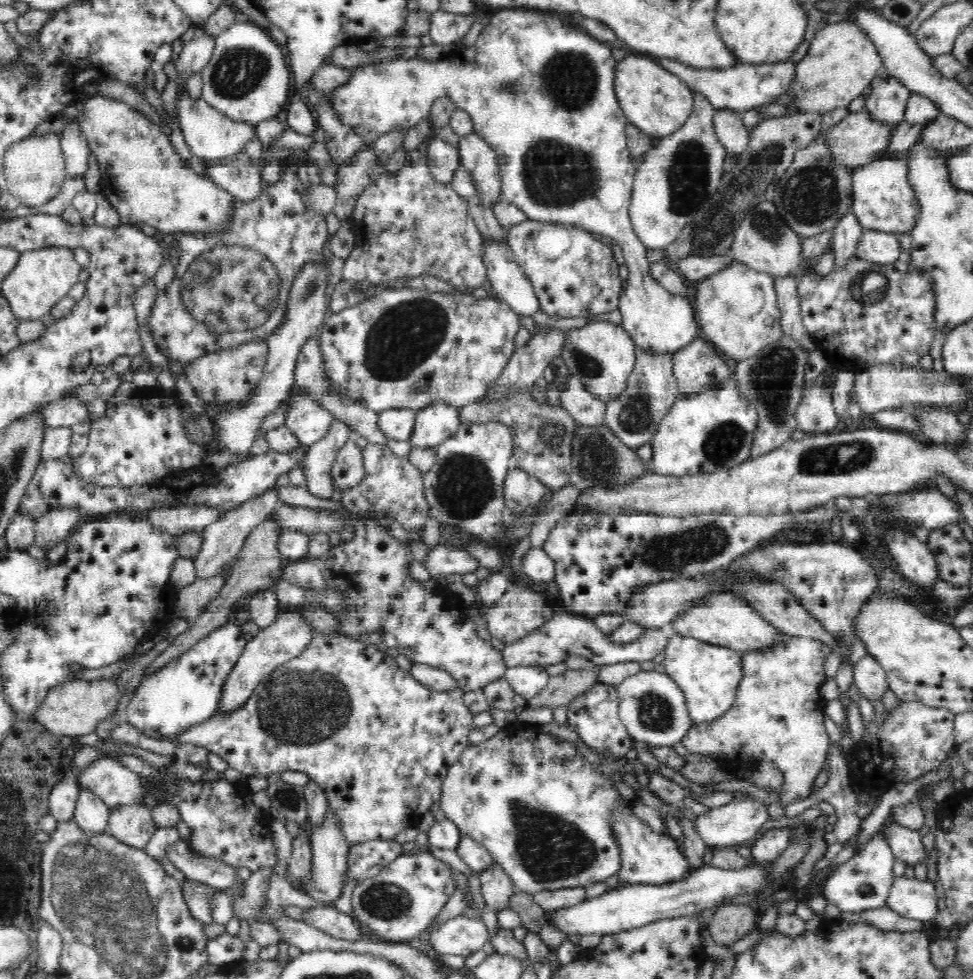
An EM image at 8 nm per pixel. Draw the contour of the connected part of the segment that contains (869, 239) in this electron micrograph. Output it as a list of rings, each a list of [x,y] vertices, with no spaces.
[[[863,230],[855,257],[876,265],[892,265],[898,262],[901,251],[898,238],[886,233],[876,233],[874,230]]]

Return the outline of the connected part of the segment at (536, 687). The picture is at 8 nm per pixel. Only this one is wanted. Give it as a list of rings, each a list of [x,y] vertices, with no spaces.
[[[524,665],[520,668],[507,668],[505,680],[510,687],[524,699],[532,699],[548,686],[550,676],[543,668],[536,665]]]

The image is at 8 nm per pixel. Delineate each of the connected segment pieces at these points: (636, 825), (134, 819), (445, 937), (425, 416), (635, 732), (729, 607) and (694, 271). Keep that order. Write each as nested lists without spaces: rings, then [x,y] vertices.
[[[630,808],[611,810],[611,827],[620,851],[621,870],[617,884],[668,885],[682,882],[690,876],[692,866],[680,854],[678,844],[667,832],[658,834],[650,829]]]
[[[130,804],[111,809],[106,832],[132,848],[144,850],[156,829],[150,806]]]
[[[464,915],[446,919],[440,926],[432,928],[429,942],[434,950],[442,954],[455,954],[467,957],[482,949],[486,941],[490,942],[489,928],[481,919],[472,919]]]
[[[434,404],[416,412],[414,424],[414,446],[440,446],[456,434],[462,425],[459,420],[458,408],[449,408],[442,404]]]
[[[640,672],[615,688],[619,699],[619,718],[633,740],[638,740],[638,744],[646,742],[652,746],[672,747],[672,744],[680,744],[694,726],[689,708],[686,707],[686,696],[667,674]]]
[[[710,593],[707,597],[700,597],[669,623],[672,624],[676,634],[696,638],[698,641],[712,645],[724,646],[739,655],[766,654],[769,651],[776,651],[783,644],[784,633],[762,618],[754,607],[747,605],[732,593]]]
[[[730,253],[713,256],[687,254],[676,260],[675,263],[676,268],[680,270],[680,274],[685,276],[688,282],[698,282],[727,267],[733,260],[734,258]]]

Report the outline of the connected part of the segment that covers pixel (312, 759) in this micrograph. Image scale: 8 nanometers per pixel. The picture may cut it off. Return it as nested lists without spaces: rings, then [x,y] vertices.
[[[317,633],[300,656],[294,658],[293,661],[280,665],[280,668],[266,677],[266,682],[262,682],[262,686],[258,686],[254,690],[254,698],[250,698],[247,705],[240,711],[228,717],[222,717],[216,712],[204,725],[198,725],[189,733],[176,736],[174,741],[176,743],[192,743],[207,748],[212,754],[217,754],[220,758],[226,760],[230,767],[240,771],[248,779],[268,778],[270,773],[280,774],[284,770],[305,772],[310,778],[310,782],[314,782],[327,798],[335,826],[339,828],[339,832],[343,833],[343,838],[348,845],[354,846],[370,841],[392,840],[404,828],[418,824],[422,814],[430,808],[432,802],[440,802],[442,784],[445,781],[446,773],[449,772],[450,766],[460,760],[462,751],[470,745],[468,736],[475,728],[473,724],[475,715],[467,710],[463,699],[464,694],[459,687],[452,692],[434,692],[429,687],[423,686],[420,682],[413,680],[409,672],[401,670],[396,665],[394,658],[385,654],[381,648],[376,650],[370,645],[364,645],[362,641],[352,641],[350,637],[327,637],[324,633]]]

